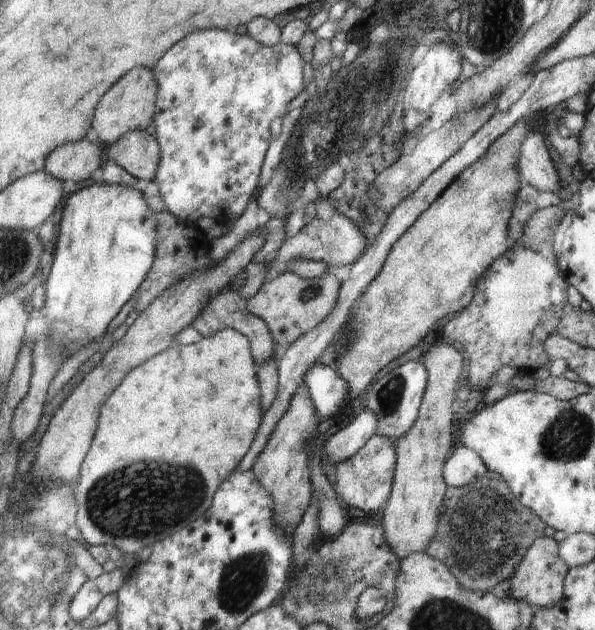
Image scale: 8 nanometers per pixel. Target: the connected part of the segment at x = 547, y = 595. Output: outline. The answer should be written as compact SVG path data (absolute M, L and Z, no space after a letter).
M545 535L536 539L515 569L514 575L508 579L511 583L510 597L526 600L534 607L554 607L564 598L563 587L566 583L566 573L569 572L566 564L567 562L559 556L559 542Z

